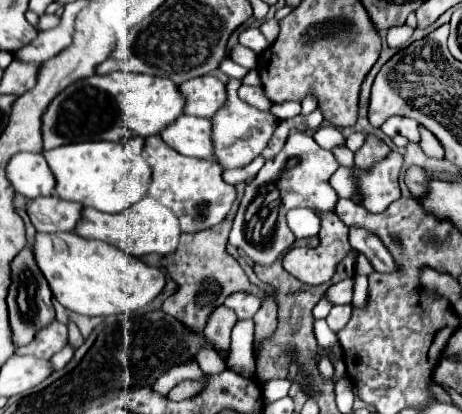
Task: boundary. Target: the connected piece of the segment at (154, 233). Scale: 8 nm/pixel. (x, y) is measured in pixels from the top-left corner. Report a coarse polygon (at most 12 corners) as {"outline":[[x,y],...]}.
{"outline":[[146,198],[120,214],[84,208],[82,238],[132,256],[178,246],[176,214]]}

